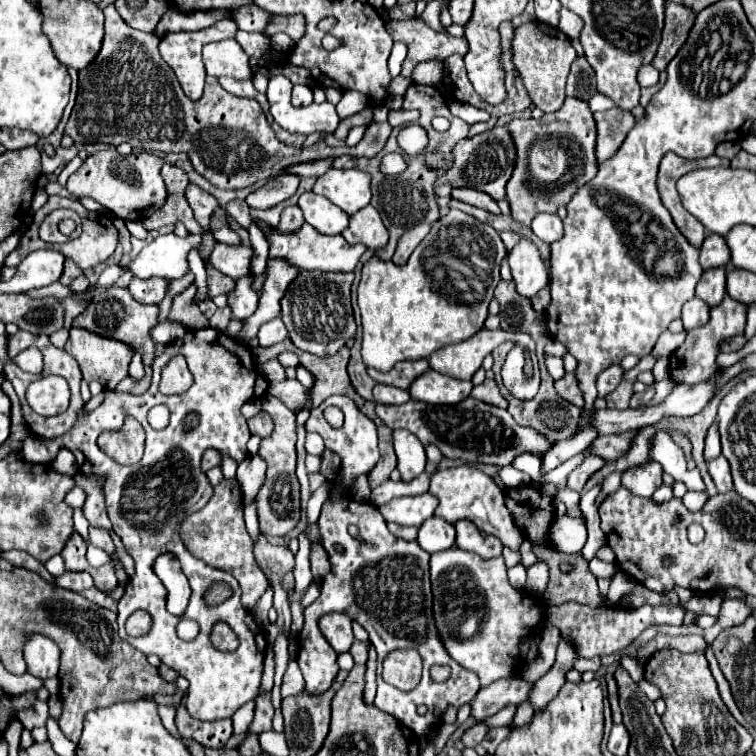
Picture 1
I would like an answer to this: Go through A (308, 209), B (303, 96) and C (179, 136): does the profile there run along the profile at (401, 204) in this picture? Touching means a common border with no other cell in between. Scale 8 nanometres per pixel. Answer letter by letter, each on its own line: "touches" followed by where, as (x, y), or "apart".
A: apart
B: apart
C: touches (354, 156)

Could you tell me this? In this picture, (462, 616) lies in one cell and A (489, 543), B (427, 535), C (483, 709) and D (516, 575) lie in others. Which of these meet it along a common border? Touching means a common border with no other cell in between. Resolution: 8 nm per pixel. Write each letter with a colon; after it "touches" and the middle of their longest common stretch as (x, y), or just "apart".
A: touches (476, 553)
B: touches (442, 551)
C: touches (499, 679)
D: touches (510, 581)

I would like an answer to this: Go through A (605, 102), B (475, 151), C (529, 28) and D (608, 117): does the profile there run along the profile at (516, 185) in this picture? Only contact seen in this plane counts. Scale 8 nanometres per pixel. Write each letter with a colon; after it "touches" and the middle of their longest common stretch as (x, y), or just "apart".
A: touches (589, 108)
B: touches (515, 158)
C: touches (559, 108)
D: touches (596, 138)

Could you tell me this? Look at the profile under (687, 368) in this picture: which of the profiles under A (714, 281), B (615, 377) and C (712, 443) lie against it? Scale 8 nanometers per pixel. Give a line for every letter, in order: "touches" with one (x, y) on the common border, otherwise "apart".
A: touches (718, 304)
B: apart
C: apart

